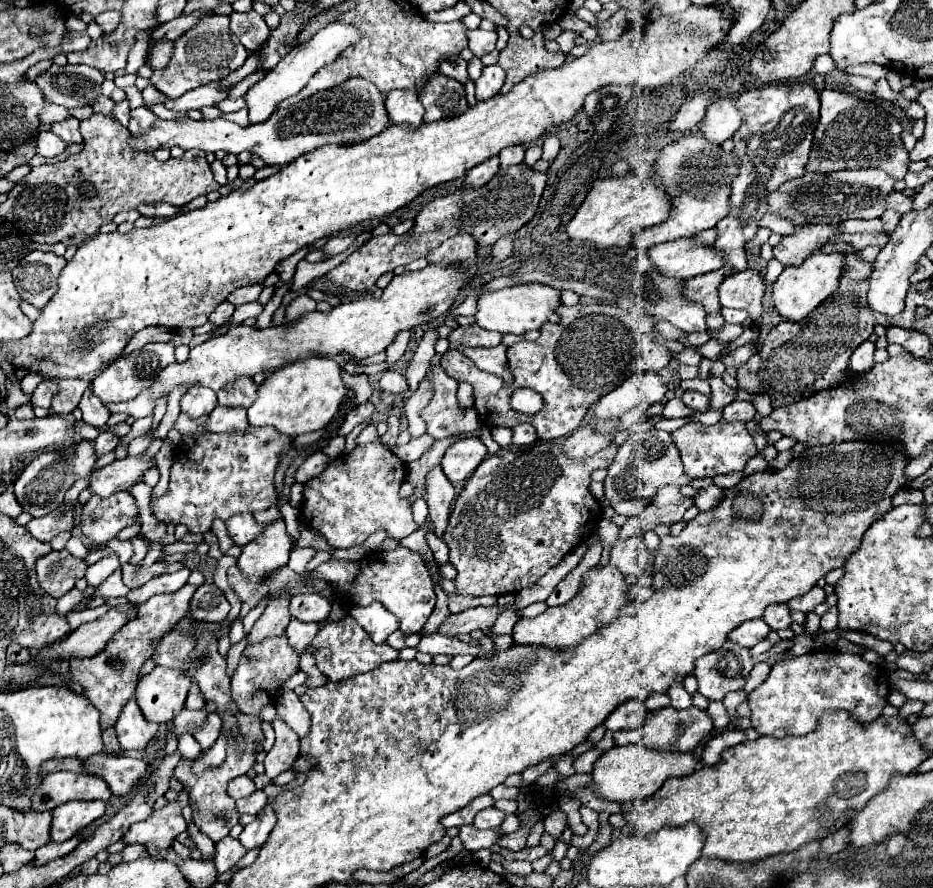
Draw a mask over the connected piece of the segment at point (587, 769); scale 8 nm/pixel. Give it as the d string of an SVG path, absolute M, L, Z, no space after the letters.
M590 749L590 751L582 753L582 755L574 761L574 769L576 769L578 773L592 773L594 763L596 763L596 759L598 759L602 753L604 753L604 751L598 751L598 749Z

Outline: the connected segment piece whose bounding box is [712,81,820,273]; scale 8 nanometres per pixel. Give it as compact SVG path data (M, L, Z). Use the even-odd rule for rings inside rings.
M768 83L740 95L736 107L744 113L744 123L732 137L740 173L732 181L732 209L728 217L716 225L718 239L712 243L712 247L722 253L724 265L728 265L732 273L744 271L748 265L744 243L756 235L760 227L758 221L768 211L768 191L772 193L772 189L778 189L784 181L804 175L818 121L820 99L818 91L808 83Z

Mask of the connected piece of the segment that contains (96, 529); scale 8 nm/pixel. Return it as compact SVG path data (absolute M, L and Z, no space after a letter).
M128 491L114 493L108 499L92 495L88 503L82 505L80 515L76 517L76 527L92 547L104 549L106 543L120 533L120 529L136 521L136 515L138 507Z

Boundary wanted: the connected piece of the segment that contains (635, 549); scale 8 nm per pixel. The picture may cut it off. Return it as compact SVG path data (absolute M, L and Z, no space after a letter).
M630 537L614 545L610 563L620 569L622 575L642 575L648 565L648 551L642 537Z

